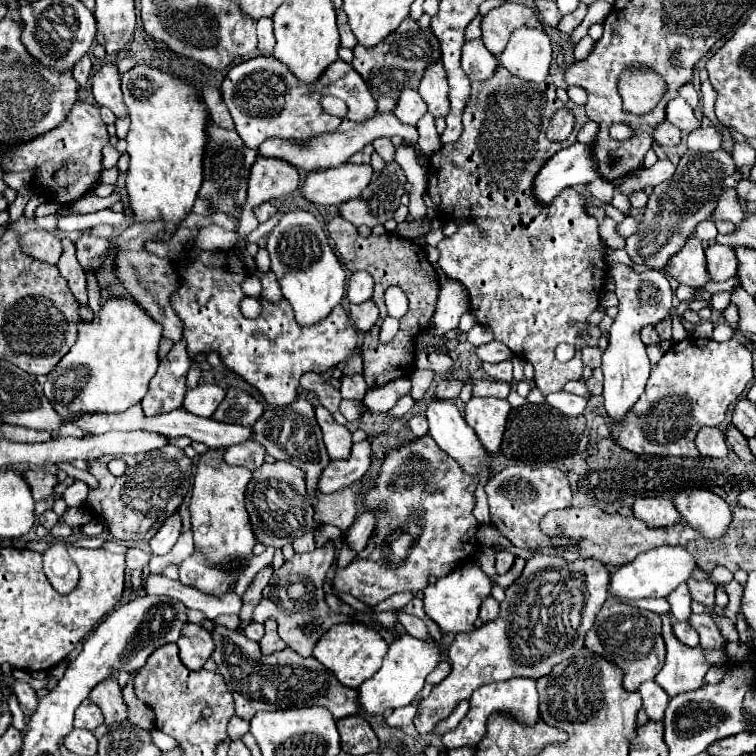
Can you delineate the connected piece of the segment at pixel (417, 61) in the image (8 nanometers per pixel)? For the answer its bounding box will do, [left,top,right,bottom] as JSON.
[353,19,441,111]

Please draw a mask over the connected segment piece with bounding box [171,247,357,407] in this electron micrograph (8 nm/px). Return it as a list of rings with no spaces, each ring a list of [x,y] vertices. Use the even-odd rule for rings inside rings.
[[[189,247],[177,257],[177,275],[179,285],[171,295],[171,307],[183,321],[183,339],[187,341],[189,357],[217,351],[225,367],[255,387],[267,405],[285,407],[293,403],[303,373],[315,371],[323,375],[353,355],[357,347],[357,331],[351,327],[341,305],[315,325],[299,325],[287,299],[269,303],[259,295],[259,317],[245,317],[241,313],[241,301],[247,295],[241,285],[249,277],[249,271],[235,249],[201,251]]]

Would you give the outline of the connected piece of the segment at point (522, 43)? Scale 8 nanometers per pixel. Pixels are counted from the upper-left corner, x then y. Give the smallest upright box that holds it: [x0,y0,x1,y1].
[501,29,553,83]

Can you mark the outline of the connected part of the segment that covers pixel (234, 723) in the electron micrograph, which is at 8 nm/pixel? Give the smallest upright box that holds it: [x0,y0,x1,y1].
[227,717,249,739]

